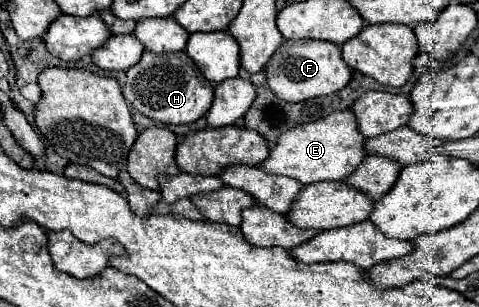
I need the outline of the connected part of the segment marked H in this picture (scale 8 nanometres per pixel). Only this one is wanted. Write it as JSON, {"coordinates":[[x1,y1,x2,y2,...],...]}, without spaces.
{"coordinates":[[143,51,139,63,127,69,127,83,123,97,143,115,161,121,165,125,193,123,203,117,213,103,213,85,203,73,191,65,185,65,177,53,151,53]]}

